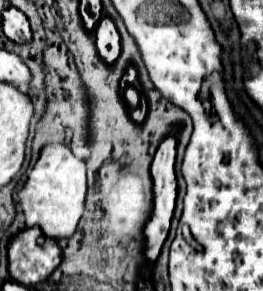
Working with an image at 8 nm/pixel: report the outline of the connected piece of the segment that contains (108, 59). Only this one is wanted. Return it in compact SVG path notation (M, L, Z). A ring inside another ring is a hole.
M103 17L95 29L95 47L105 65L115 65L121 53L121 39L115 23L109 17Z

